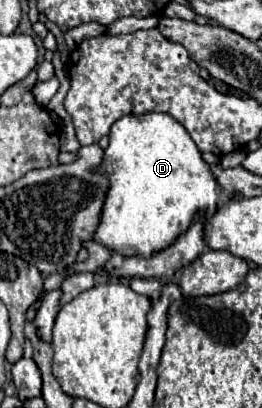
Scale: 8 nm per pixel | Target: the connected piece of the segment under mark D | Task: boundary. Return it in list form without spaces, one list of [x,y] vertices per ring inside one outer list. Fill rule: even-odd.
[[[167,112],[127,114],[113,122],[109,132],[109,146],[103,152],[101,164],[95,168],[109,180],[107,198],[101,210],[101,222],[93,232],[93,242],[105,246],[113,254],[151,258],[159,250],[171,246],[183,234],[193,220],[217,206],[217,180],[209,164],[201,158],[201,152],[189,132]]]

